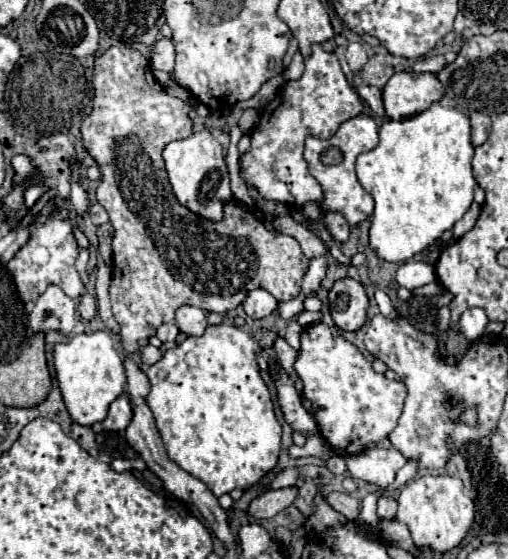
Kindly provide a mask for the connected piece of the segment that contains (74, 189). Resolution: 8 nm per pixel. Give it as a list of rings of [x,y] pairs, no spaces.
[[[79,183],[71,185],[69,201],[79,217],[87,213],[87,209],[89,209],[89,197],[87,197],[87,191]]]

